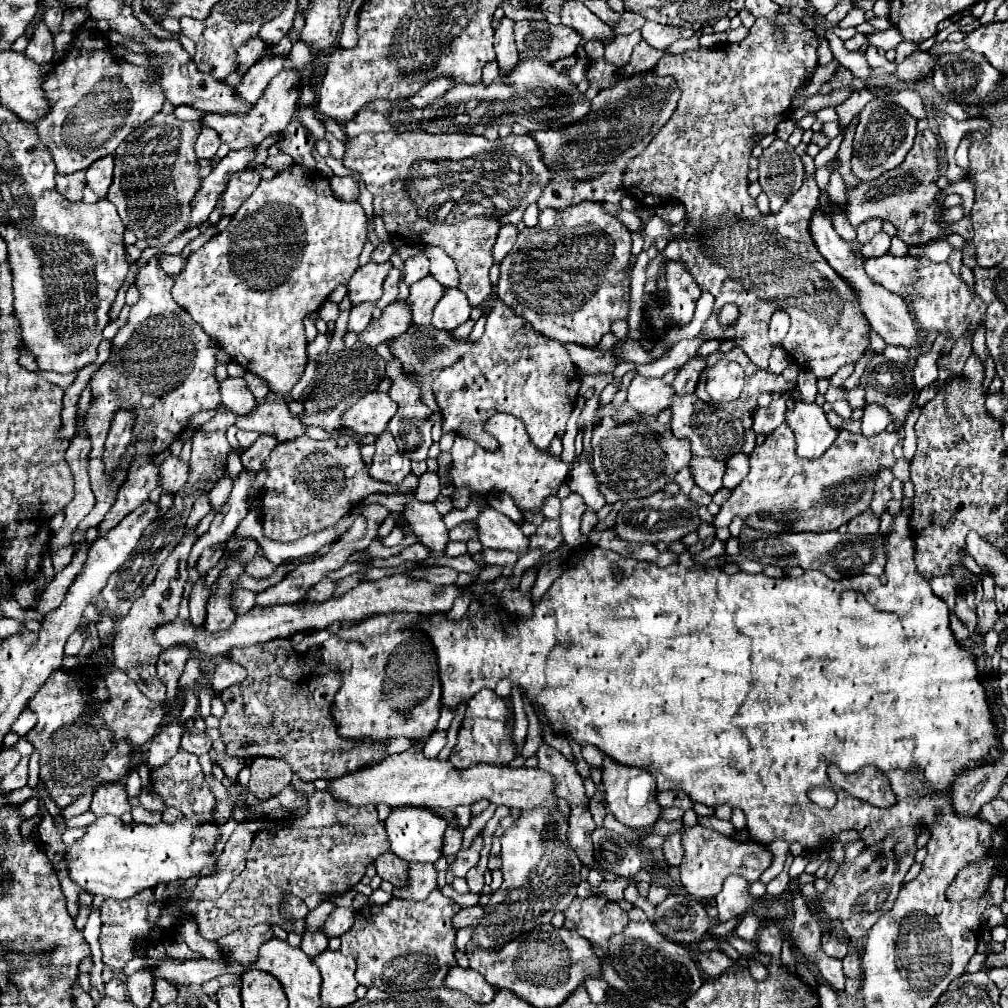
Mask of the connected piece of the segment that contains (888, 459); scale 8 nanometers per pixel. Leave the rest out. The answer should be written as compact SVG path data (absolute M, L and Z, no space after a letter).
M783 422L767 434L767 440L761 446L753 450L751 472L721 506L715 516L715 526L729 526L733 516L739 516L747 526L765 532L837 530L869 508L877 470L895 464L893 446L897 440L897 432L881 432L873 438L865 438L863 434L841 430L837 442L823 458L805 460L797 458L794 434Z

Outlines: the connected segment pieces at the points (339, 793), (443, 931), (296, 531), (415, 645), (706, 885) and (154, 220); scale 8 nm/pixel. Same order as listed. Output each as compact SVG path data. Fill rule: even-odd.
M413 744L409 750L401 754L393 754L383 762L351 772L347 776L331 780L331 794L335 800L345 800L353 806L377 806L381 802L389 806L429 806L429 808L447 808L453 810L459 804L473 804L481 798L503 804L509 808L537 808L545 800L553 800L553 778L549 774L541 774L535 768L507 768L493 764L473 764L465 770L455 768L449 760L441 762L437 758L425 758L421 750Z
M433 890L421 902L391 898L383 906L365 906L357 910L355 924L341 936L341 954L351 954L357 960L357 982L375 986L385 992L411 992L421 988L443 986L445 974L455 962L453 916L461 910L457 902L445 898L441 890Z
M299 436L281 442L267 456L265 466L269 468L269 476L261 490L261 524L263 524L263 534L277 542L295 542L307 534L335 526L345 514L353 510L353 505L359 504L367 494L375 494L375 492L395 494L395 488L377 482L369 476L359 452L359 444L349 436L339 440L311 440L307 436Z
M405 612L373 616L325 640L321 662L329 672L339 672L343 680L331 708L341 738L377 742L405 736L415 742L429 738L437 730L441 682L431 642L419 630L409 628L419 618Z
M699 824L683 830L683 846L685 846L685 856L683 856L683 862L679 866L681 884L691 896L697 896L701 900L713 898L721 890L723 880L729 874L739 874L739 876L747 878L749 882L757 882L759 874L763 870L767 870L773 862L773 854L769 852L769 848L765 844L737 842L729 836L723 836L715 830L703 828ZM753 870L755 870L755 874L753 874Z
M159 112L145 122L145 126L133 130L133 134L129 134L129 138L125 138L115 150L115 176L107 192L107 200L115 204L127 230L131 230L139 240L145 240L147 246L163 246L185 232L185 222L189 222L189 202L201 182L197 156L193 152L199 132L199 122L181 122L175 118L175 114ZM157 174L163 176L161 184L157 184Z

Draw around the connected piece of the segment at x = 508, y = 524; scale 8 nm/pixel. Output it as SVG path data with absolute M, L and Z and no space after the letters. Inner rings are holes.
M487 506L481 510L479 518L475 520L475 528L479 532L479 542L485 548L501 548L513 550L515 554L529 552L529 538L521 532L519 524L509 520L505 514L497 512L495 508Z

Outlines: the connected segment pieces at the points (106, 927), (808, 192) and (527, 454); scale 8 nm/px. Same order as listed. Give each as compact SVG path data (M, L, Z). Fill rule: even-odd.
M145 890L145 894L137 894L137 898L129 898L129 900L113 900L107 898L101 906L101 950L103 950L103 962L111 968L111 970L123 970L125 962L129 962L133 958L133 944L135 940L145 940L145 938L153 938L157 940L157 926L145 922L147 920L147 906L153 902L153 890Z
M779 14L775 18L757 18L757 22L751 26L749 30L749 36L737 44L721 44L721 46L713 46L713 48L697 48L697 50L689 50L689 52L683 52L683 54L665 54L657 66L655 66L655 74L657 76L671 76L675 78L675 82L679 84L681 88L681 98L679 98L679 104L677 104L677 110L673 112L673 116L667 120L667 124L659 130L659 134L649 142L649 146L639 154L635 156L625 172L623 172L623 188L627 190L629 196L633 196L635 200L639 200L641 204L645 206L659 206L661 202L669 202L669 200L677 200L685 206L685 218L687 218L687 226L685 230L677 236L677 238L671 238L667 248L661 252L663 260L665 262L681 262L685 264L685 268L691 272L693 280L697 282L697 286L705 292L711 292L715 296L715 306L713 306L713 314L709 316L709 320L705 322L703 330L699 332L699 338L701 340L735 340L737 346L741 346L745 350L745 354L751 358L751 362L755 366L759 366L761 369L768 368L768 359L774 348L774 345L770 342L768 338L768 326L770 318L773 314L773 310L785 310L789 316L791 316L791 328L789 328L789 346L787 346L787 354L793 358L795 364L811 370L817 378L831 378L843 364L847 362L857 362L867 346L869 346L869 340L867 340L867 332L869 332L869 322L865 322L865 318L861 318L861 310L857 310L857 300L853 296L841 296L837 298L837 286L829 284L829 280L833 280L831 276L823 276L821 278L813 278L813 270L815 270L815 244L813 244L813 238L811 238L811 232L809 232L809 222L813 218L813 212L819 208L819 186L815 182L815 176L805 176L803 180L803 186L783 204L783 208L773 214L761 214L755 200L749 196L747 192L747 186L749 186L749 180L747 180L747 172L749 172L749 156L751 156L751 150L753 146L757 144L759 138L767 136L767 134L773 134L777 130L777 124L779 120L785 118L785 114L789 114L791 110L791 98L795 94L795 90L803 84L803 80L815 70L815 62L817 62L817 38L815 38L815 32L807 26L803 26L799 22L799 18L795 18L793 14ZM781 32L783 36L783 42L777 42L775 34ZM725 302L735 302L741 306L741 316L737 320L735 326L731 328L721 328L719 322L717 322L717 314L721 310L721 306Z
M494 414L486 422L484 429L499 440L499 450L489 452L477 446L469 438L455 438L455 444L451 448L453 456L453 468L451 468L451 478L457 488L467 486L471 492L491 492L491 490L501 490L511 494L519 510L529 510L529 512L539 512L545 498L551 494L557 494L559 486L567 480L569 474L569 464L561 462L561 458L553 458L547 452L535 448L529 442L527 430L519 418L513 418L509 414Z

